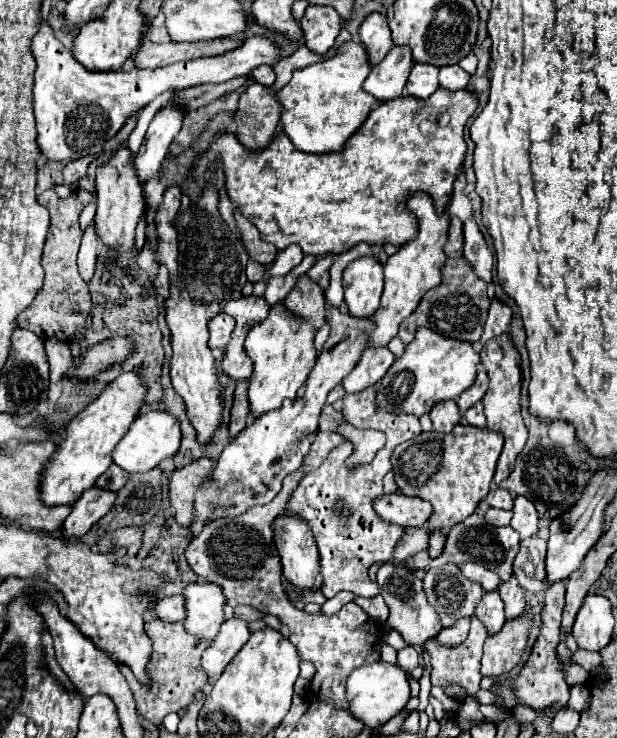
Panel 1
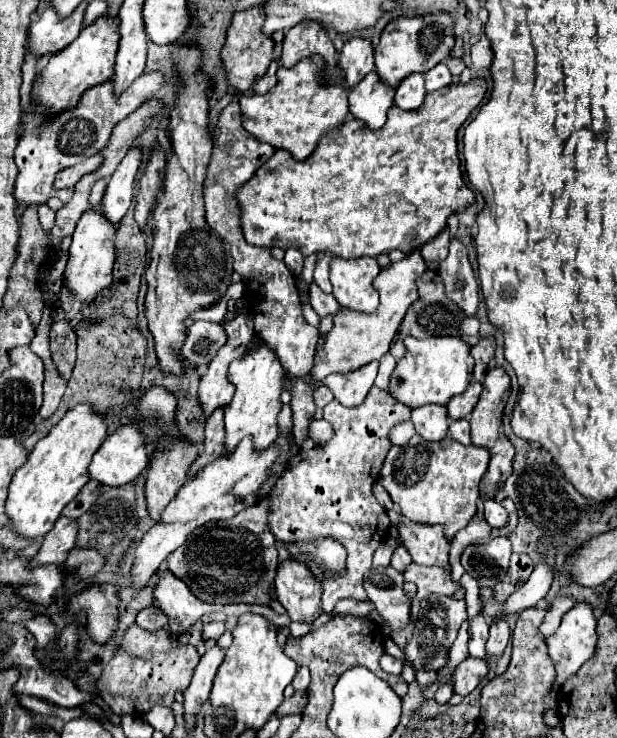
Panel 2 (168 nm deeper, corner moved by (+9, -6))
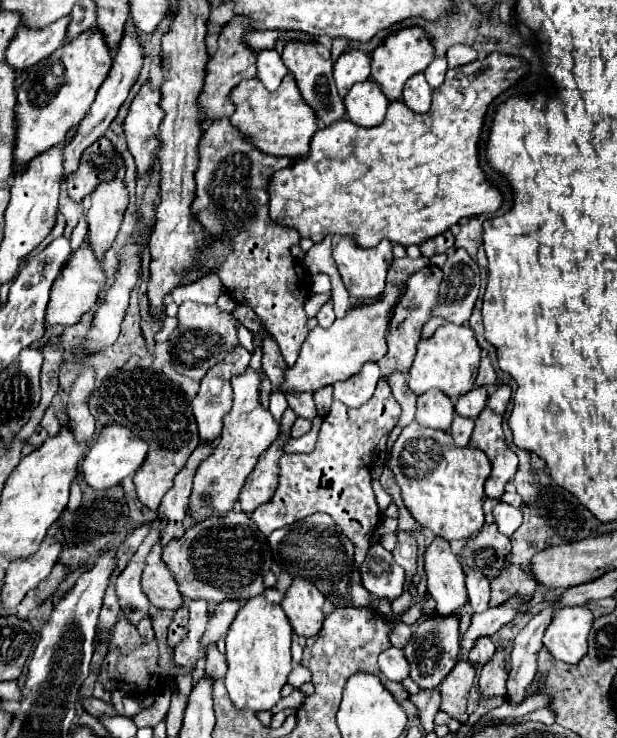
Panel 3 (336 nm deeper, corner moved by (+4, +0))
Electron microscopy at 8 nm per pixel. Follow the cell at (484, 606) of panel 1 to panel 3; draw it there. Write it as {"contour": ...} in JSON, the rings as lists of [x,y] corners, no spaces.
{"contour":[[[482,636],[482,640],[478,640],[478,642],[474,644],[472,652],[468,654],[468,660],[470,660],[470,662],[474,662],[474,664],[476,664],[476,662],[480,662],[480,664],[486,664],[486,662],[492,658],[494,650],[496,650],[496,646],[494,646],[492,638],[488,638],[488,636]]]}

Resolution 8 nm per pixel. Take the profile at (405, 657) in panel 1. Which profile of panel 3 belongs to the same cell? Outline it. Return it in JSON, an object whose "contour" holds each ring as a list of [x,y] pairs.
{"contour":[[[390,646],[388,650],[384,650],[384,652],[380,654],[378,664],[380,664],[382,674],[384,674],[388,680],[402,682],[402,680],[410,674],[410,666],[408,666],[402,650],[400,650],[400,648],[394,648],[394,646]]]}

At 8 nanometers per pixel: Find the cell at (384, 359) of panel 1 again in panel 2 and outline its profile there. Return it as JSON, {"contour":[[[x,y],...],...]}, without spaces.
{"contour":[[[371,362],[367,366],[361,366],[359,370],[353,370],[349,374],[331,374],[323,380],[323,384],[333,392],[333,396],[343,406],[359,406],[363,404],[365,396],[369,394],[375,376],[377,376],[377,362]]]}

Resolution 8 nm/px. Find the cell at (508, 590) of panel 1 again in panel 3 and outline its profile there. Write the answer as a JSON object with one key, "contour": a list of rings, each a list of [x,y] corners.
{"contour":[[[498,646],[494,656],[492,656],[492,660],[488,664],[484,664],[484,668],[480,672],[482,698],[504,694],[504,684],[508,682],[506,658],[508,658],[508,652],[502,646]]]}

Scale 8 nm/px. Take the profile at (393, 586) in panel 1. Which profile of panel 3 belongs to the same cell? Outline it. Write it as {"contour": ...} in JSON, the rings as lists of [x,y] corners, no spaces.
{"contour":[[[374,544],[360,568],[364,588],[380,598],[394,602],[404,592],[404,568],[394,562],[394,556],[380,544]]]}

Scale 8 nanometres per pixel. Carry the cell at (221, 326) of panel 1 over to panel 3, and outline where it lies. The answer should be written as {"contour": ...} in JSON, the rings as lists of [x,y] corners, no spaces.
{"contour":[[[184,302],[178,310],[178,328],[170,336],[170,356],[176,372],[200,382],[202,376],[224,360],[228,350],[238,344],[234,316],[220,312],[216,306],[204,306],[198,302]]]}

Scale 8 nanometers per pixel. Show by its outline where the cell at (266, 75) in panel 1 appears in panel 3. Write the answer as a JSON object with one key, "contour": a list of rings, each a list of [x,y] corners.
{"contour":[[[262,50],[258,54],[258,78],[268,90],[276,90],[282,82],[282,76],[286,74],[286,68],[282,64],[282,58],[276,50]]]}

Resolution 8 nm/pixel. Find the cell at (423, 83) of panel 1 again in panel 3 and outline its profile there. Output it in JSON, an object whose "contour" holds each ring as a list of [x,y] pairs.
{"contour":[[[416,74],[412,76],[406,86],[404,86],[404,94],[402,94],[402,102],[414,110],[414,112],[428,112],[430,110],[430,102],[432,102],[432,88],[428,86],[424,74]]]}

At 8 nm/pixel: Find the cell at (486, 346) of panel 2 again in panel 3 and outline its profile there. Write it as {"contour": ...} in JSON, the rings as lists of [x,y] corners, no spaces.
{"contour":[[[482,358],[480,368],[478,368],[478,376],[476,376],[476,384],[478,386],[492,386],[492,384],[496,384],[496,372],[494,372],[494,366],[492,366],[490,358]]]}

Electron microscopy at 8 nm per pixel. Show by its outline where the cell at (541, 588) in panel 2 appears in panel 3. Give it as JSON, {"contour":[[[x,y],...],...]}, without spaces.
{"contour":[[[512,596],[512,600],[506,600],[504,604],[492,606],[482,614],[474,614],[472,616],[472,624],[468,628],[468,632],[462,638],[462,656],[466,658],[470,648],[474,646],[474,642],[480,636],[492,636],[494,632],[498,632],[502,626],[510,624],[510,620],[514,620],[518,616],[518,612],[522,610],[526,600],[520,600],[520,596]]]}

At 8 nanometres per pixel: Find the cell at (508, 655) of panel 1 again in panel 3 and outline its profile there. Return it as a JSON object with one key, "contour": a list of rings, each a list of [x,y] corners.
{"contour":[[[458,660],[458,664],[452,668],[452,672],[444,678],[440,692],[442,692],[442,704],[440,710],[448,712],[458,722],[466,722],[466,700],[468,692],[474,684],[476,666],[468,660]]]}

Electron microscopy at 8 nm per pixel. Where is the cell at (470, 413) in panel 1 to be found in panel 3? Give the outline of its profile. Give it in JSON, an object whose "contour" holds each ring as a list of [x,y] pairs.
{"contour":[[[454,416],[454,422],[452,422],[452,428],[450,428],[450,434],[454,436],[454,442],[464,448],[468,446],[470,442],[470,434],[472,434],[472,428],[474,428],[474,420],[472,418],[464,418],[464,416]]]}

